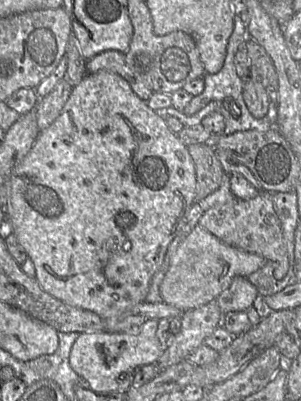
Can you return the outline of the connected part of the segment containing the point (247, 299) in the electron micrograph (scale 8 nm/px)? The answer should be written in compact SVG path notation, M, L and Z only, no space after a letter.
M236 276L229 287L215 301L223 314L233 311L246 311L252 307L257 295L256 287L246 277Z

